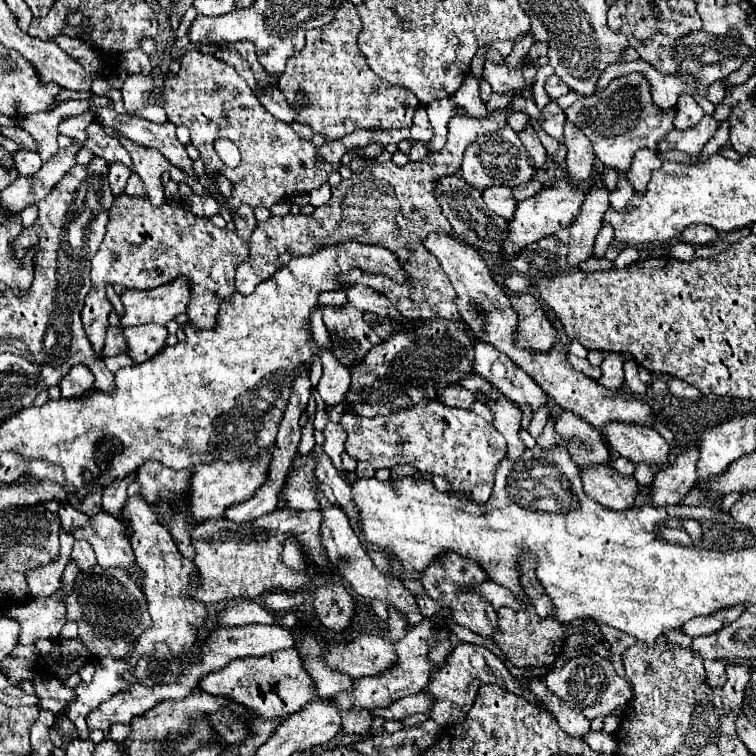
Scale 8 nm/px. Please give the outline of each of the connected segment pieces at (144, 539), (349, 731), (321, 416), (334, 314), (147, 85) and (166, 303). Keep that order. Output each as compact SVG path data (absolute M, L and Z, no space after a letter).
M128 497L122 517L124 523L132 529L132 549L136 555L136 565L144 569L144 595L148 599L148 611L152 617L152 627L136 641L133 654L128 655L124 661L130 665L136 665L138 660L145 654L153 654L158 643L168 645L172 655L180 657L182 653L190 651L198 639L198 633L206 621L206 607L204 603L188 599L188 583L190 575L196 571L194 563L180 555L176 541L172 539L170 531L156 521L156 513L150 509L150 505L140 497Z
M354 709L350 713L342 713L342 731L344 735L368 735L370 725L372 725L372 715L370 711Z
M315 393L314 398L316 402L316 412L315 412L314 422L313 422L314 428L316 430L323 431L325 429L327 422L329 421L329 417L325 412L324 402L322 401L318 393Z
M344 305L342 309L324 307L324 325L328 331L340 331L340 335L332 339L332 355L344 367L356 367L362 355L368 355L372 347L382 343L362 319L362 307L358 305Z
M128 75L122 87L122 103L124 103L126 113L136 113L138 109L142 109L148 103L152 89L154 89L152 77Z
M178 277L172 283L148 291L134 291L134 289L126 291L122 295L122 303L126 309L120 319L122 327L144 325L144 323L166 325L180 313L186 313L190 303L190 293L192 287L184 277Z

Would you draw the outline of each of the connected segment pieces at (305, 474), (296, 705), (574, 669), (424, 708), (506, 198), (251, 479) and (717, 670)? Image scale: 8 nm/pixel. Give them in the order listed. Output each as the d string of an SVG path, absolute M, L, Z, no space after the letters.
M302 455L294 459L292 467L288 469L286 483L282 487L284 509L310 511L318 507L318 501L314 499L314 493L312 493L312 483L314 483L312 471L314 471L312 455Z
M296 647L276 651L264 657L234 659L232 663L228 663L228 667L206 675L200 681L200 689L216 697L234 699L236 703L250 707L256 715L264 719L282 721L288 715L300 711L306 703L316 697L316 691L312 691L312 679L308 679L308 671L304 671L304 663L300 663L300 651L296 651Z
M588 655L588 657L578 657L570 659L564 667L554 669L546 675L546 685L560 701L574 709L580 711L586 719L596 719L596 717L606 717L610 715L616 707L626 705L632 699L632 691L628 683L616 675L614 665L610 659L604 659L600 655Z
M420 691L416 695L408 695L404 699L398 699L392 703L392 707L376 709L372 711L374 717L384 717L384 719L404 719L406 715L414 713L428 713L432 709L432 699L428 699L426 691Z
M506 185L500 187L488 187L482 191L482 197L488 205L490 211L502 215L504 219L512 219L514 211L516 211L516 199L512 199L512 189Z
M264 451L254 461L234 461L234 463L222 463L216 461L212 465L196 465L192 477L190 477L190 491L186 495L186 511L194 517L194 521L206 521L206 519L222 519L224 511L228 507L234 507L236 503L244 503L256 495L256 491L262 487L266 473L268 473L268 461L270 451Z
M706 661L704 663L706 675L708 675L708 685L710 687L720 687L726 683L726 665L722 661Z

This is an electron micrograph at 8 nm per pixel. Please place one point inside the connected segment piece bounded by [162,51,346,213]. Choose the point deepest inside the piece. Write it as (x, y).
(211, 99)

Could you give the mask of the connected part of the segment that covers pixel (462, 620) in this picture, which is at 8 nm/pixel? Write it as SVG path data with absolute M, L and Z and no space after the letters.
M444 555L436 563L432 563L426 573L422 575L422 585L428 591L428 595L438 601L440 607L450 607L450 615L456 623L472 629L478 635L492 635L496 629L496 611L488 599L476 593L478 583L484 583L488 575L472 561L462 559L458 555Z

